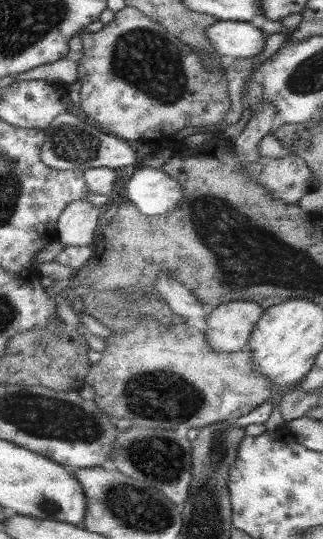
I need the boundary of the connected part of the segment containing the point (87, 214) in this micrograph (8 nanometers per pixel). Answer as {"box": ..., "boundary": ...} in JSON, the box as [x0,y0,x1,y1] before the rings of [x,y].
{"box":[56,200,104,246],"boundary":[[[74,200],[70,202],[58,216],[56,220],[56,236],[58,242],[62,242],[64,246],[94,246],[96,244],[96,234],[102,226],[100,216],[102,216],[104,208],[96,208],[84,200]]]}

